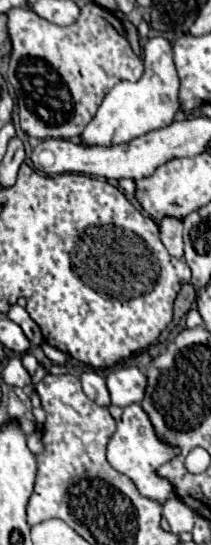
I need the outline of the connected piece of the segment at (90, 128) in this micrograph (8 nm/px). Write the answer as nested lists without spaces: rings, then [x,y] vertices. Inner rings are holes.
[[[152,38],[144,46],[144,76],[138,82],[116,84],[102,100],[96,116],[80,134],[84,146],[110,146],[124,144],[150,130],[168,126],[180,110],[178,90],[180,80],[172,60],[172,46],[164,38]]]

